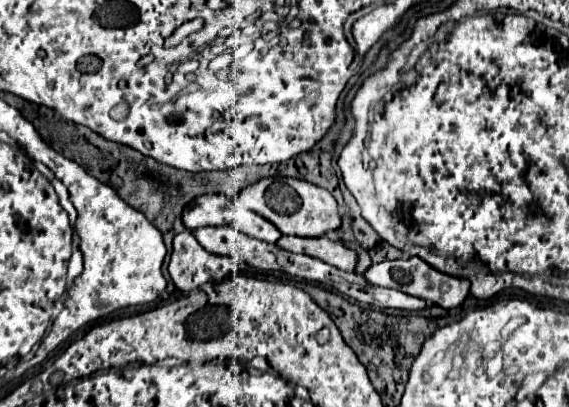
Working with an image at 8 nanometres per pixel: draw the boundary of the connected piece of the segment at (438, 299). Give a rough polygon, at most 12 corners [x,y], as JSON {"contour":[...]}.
{"contour":[[419,257],[375,263],[365,279],[453,309],[467,279],[445,275]]}

